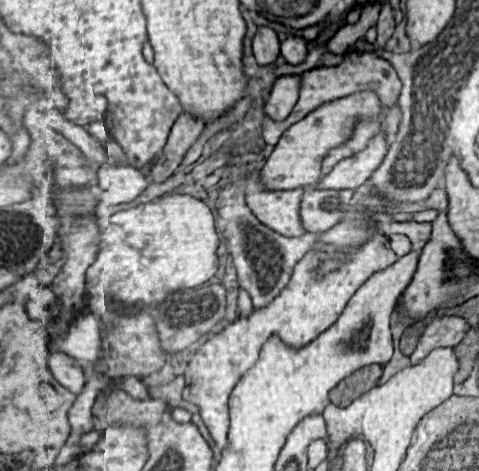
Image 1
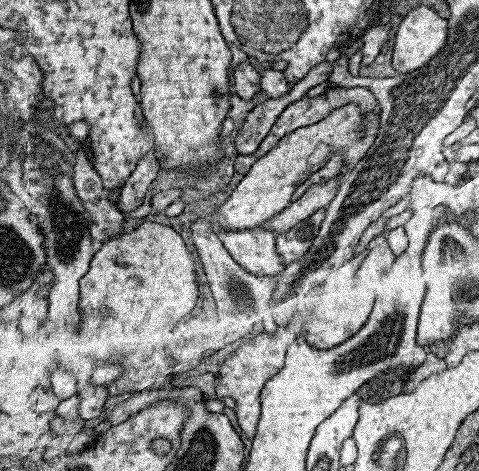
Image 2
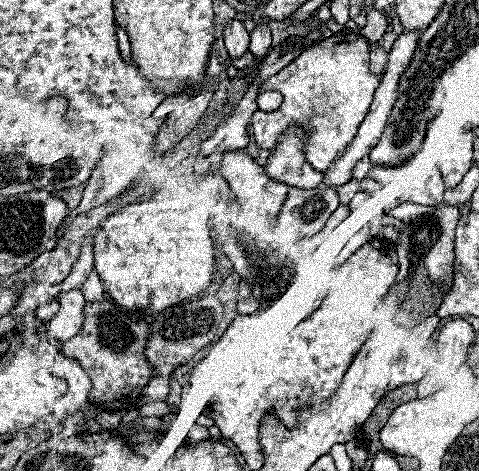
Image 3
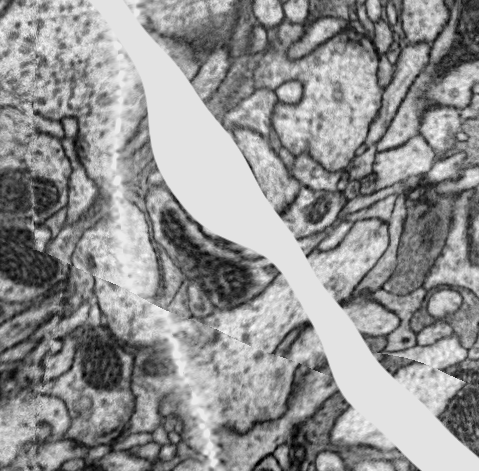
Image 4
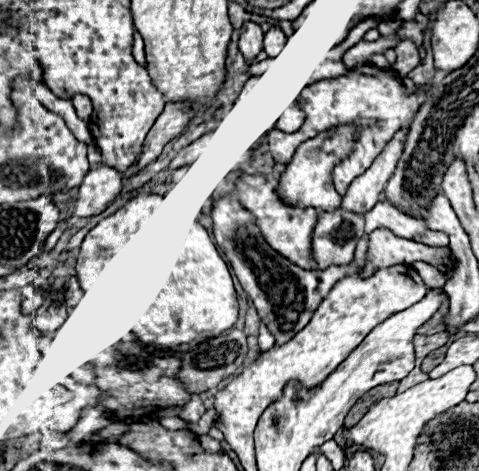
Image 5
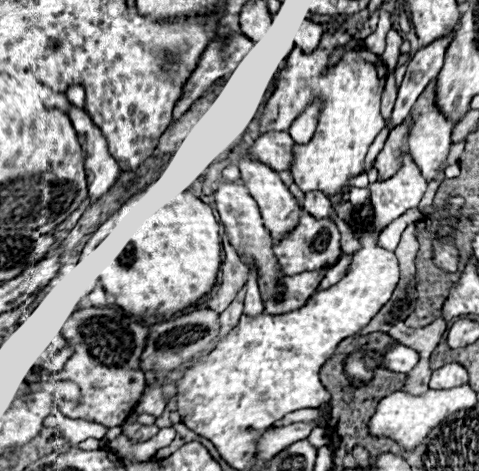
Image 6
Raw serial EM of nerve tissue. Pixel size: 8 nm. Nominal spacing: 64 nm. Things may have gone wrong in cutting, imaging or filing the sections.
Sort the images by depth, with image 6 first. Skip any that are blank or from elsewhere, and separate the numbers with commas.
6, 4, 3, 5, 1, 2

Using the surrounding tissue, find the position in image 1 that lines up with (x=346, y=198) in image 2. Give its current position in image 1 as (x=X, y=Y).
(x=379, y=184)

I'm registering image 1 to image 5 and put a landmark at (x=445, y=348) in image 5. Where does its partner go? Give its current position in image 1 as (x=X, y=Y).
(x=417, y=327)

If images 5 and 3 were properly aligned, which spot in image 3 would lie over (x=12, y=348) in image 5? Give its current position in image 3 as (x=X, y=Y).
(x=28, y=348)

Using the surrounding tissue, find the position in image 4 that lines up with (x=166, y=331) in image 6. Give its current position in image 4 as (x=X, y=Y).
(x=147, y=354)

